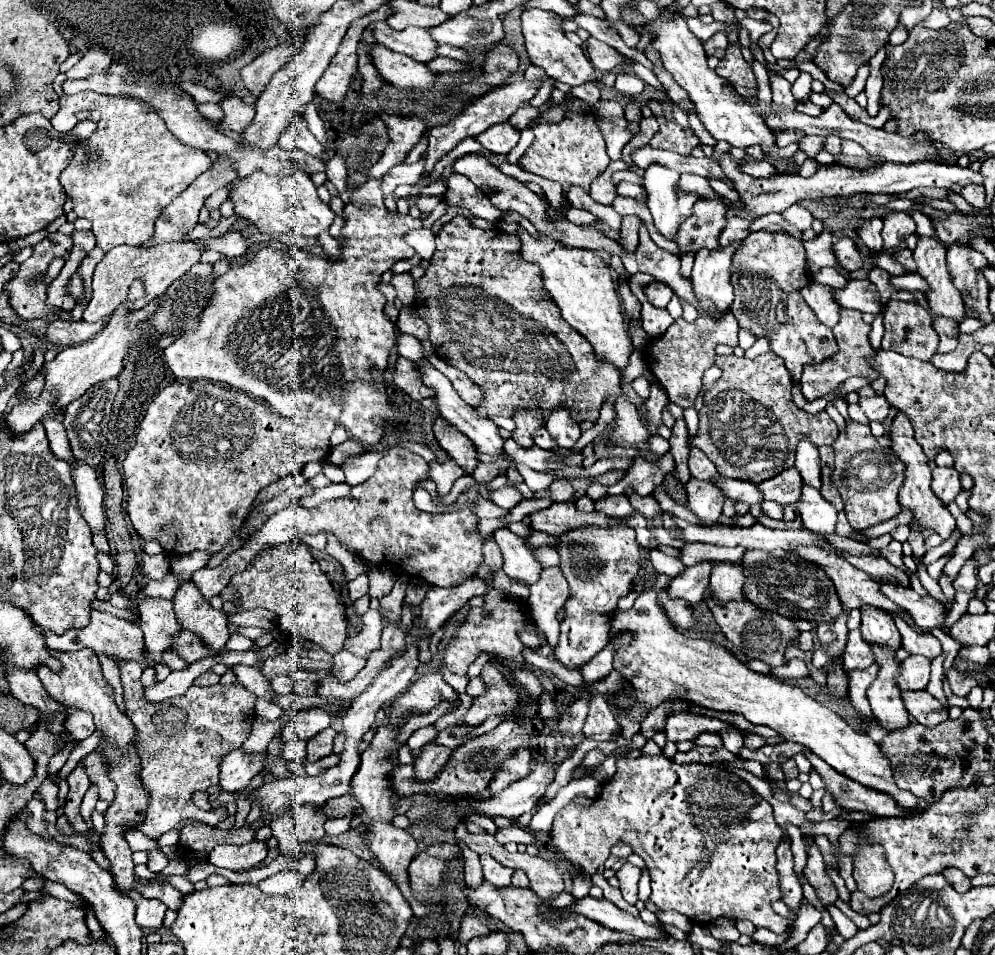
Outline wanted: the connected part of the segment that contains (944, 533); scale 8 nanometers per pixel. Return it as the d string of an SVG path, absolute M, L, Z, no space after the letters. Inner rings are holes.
M898 412L892 420L892 426L890 426L890 440L892 440L892 446L890 446L890 454L896 456L902 464L904 464L904 482L902 482L902 488L898 492L898 498L900 498L900 504L910 508L914 512L914 518L920 520L920 528L912 530L910 536L908 536L908 542L914 550L914 558L916 562L926 554L926 548L924 548L924 538L922 538L922 530L924 528L932 528L936 530L944 540L952 534L954 526L956 526L956 520L954 516L948 512L946 504L940 504L940 500L936 500L936 494L932 492L930 488L930 480L932 480L932 474L930 474L930 466L928 466L928 458L926 454L922 452L920 444L916 444L914 436L912 436L912 424L908 422L908 416L904 416L904 412Z

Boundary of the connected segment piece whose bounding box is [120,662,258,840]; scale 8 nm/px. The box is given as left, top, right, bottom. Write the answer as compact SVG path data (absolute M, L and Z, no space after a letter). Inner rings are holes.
M128 662L120 668L120 680L122 680L122 688L124 688L124 704L126 704L126 716L132 720L134 728L136 728L136 746L140 752L140 762L142 762L142 770L140 770L140 778L144 780L144 788L148 788L148 812L146 812L146 820L142 820L138 824L136 830L140 830L144 836L158 840L164 832L174 830L178 826L178 822L192 818L192 820L200 820L208 826L216 826L220 822L226 820L228 812L224 808L216 808L212 812L204 812L200 808L194 806L192 802L192 794L196 790L206 790L210 786L218 784L218 764L222 760L224 754L228 754L230 750L236 750L242 746L242 742L248 738L250 734L250 726L254 720L254 702L256 702L256 694L252 694L250 690L246 690L242 684L230 684L230 686L222 686L222 684L214 684L208 688L198 688L198 686L190 686L186 690L186 694L170 698L168 706L164 702L150 702L144 696L144 686L140 684L140 676L142 676L142 668L138 668L136 662Z

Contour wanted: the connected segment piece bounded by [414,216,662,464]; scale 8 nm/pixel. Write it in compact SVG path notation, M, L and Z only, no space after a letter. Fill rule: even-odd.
M456 216L442 226L442 230L436 234L436 252L430 258L430 266L426 268L426 274L414 282L414 308L430 326L430 342L436 356L462 370L476 386L482 388L484 398L474 408L474 412L478 412L482 418L512 418L516 408L542 408L544 416L550 416L554 408L568 404L574 420L596 422L600 406L614 396L615 418L611 441L626 448L632 446L642 452L644 460L658 464L662 456L652 454L648 448L650 432L640 418L638 408L626 400L620 387L621 372L612 364L600 362L592 344L588 344L584 336L566 324L558 306L550 300L548 292L540 284L540 270L522 260L518 248L520 240L514 234L506 234L502 230L480 230L462 216Z

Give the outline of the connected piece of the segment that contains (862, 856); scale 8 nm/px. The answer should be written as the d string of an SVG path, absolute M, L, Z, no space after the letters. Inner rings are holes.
M868 842L860 844L854 860L854 880L858 890L872 898L890 890L894 876L880 846L870 846Z

